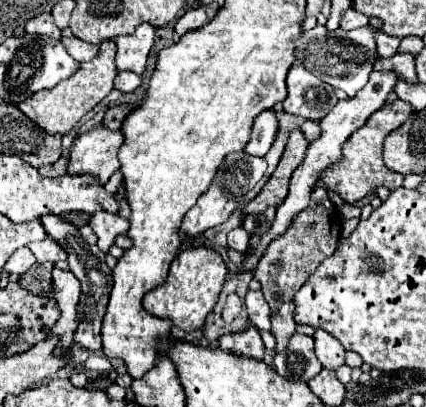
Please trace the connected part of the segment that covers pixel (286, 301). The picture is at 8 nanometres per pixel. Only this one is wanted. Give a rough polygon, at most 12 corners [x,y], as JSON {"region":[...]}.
{"region":[[322,186],[268,246],[254,278],[276,352],[296,332],[294,294],[334,254],[342,218]]}

